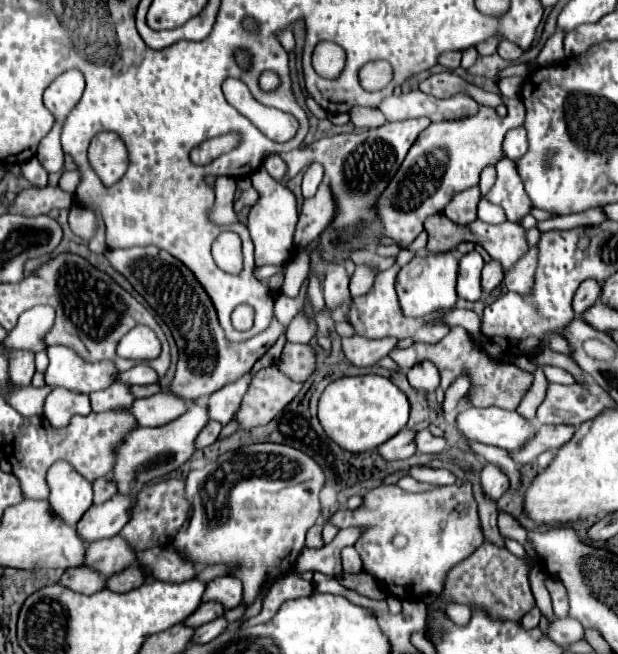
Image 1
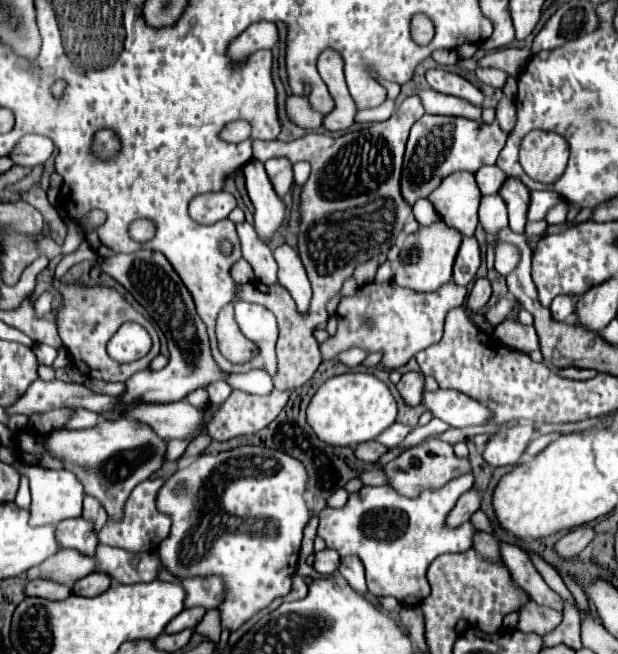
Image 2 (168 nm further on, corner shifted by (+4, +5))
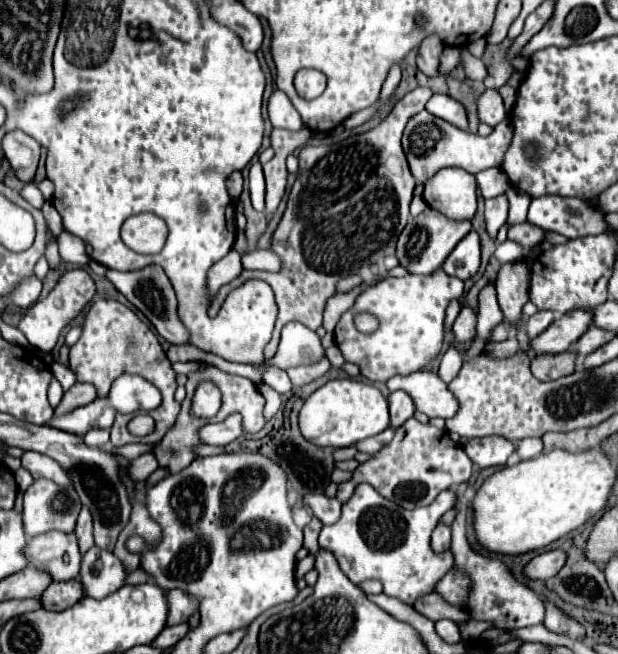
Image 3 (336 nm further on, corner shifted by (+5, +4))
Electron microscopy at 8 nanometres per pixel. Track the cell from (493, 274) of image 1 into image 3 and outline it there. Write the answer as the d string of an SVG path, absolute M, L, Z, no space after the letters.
M461 308L455 324L453 324L453 336L457 344L467 344L475 338L475 312L471 308Z

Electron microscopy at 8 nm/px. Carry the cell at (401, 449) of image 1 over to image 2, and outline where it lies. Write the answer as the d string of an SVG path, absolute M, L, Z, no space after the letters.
M366 441L366 443L360 443L360 445L354 449L354 453L356 453L356 457L362 459L362 461L376 463L384 453L388 453L388 447L378 445L378 441Z

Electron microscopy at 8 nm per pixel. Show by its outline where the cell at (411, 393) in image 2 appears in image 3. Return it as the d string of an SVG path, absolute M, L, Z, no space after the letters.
M403 390L389 394L387 400L389 400L389 414L391 414L391 428L399 428L403 422L407 422L413 416L415 412L413 400Z

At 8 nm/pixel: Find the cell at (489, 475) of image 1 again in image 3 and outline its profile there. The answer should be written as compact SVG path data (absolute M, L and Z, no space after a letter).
M437 524L437 528L433 530L433 536L431 536L431 548L435 552L443 552L449 548L449 544L451 544L451 528L445 524Z

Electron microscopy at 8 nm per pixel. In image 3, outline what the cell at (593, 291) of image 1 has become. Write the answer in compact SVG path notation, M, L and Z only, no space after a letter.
M537 312L537 314L529 316L527 318L527 336L537 338L537 334L541 334L553 320L555 320L555 314L551 314L551 312Z

